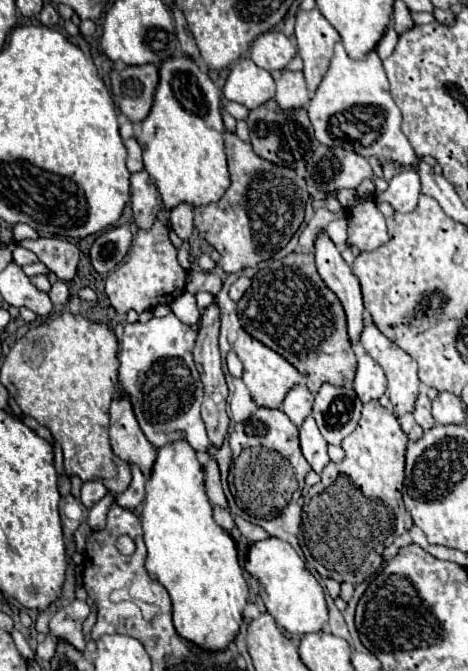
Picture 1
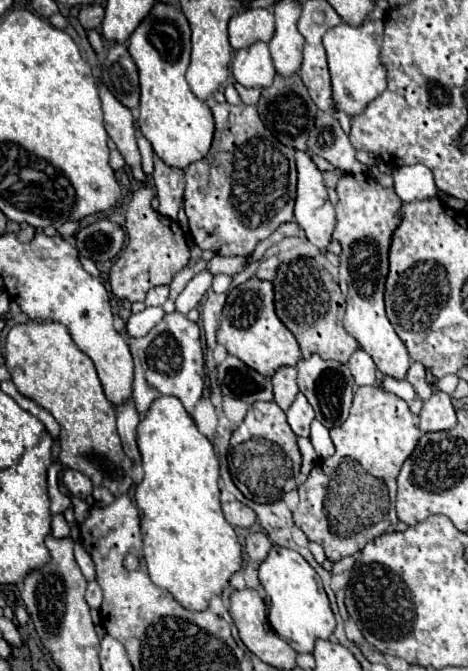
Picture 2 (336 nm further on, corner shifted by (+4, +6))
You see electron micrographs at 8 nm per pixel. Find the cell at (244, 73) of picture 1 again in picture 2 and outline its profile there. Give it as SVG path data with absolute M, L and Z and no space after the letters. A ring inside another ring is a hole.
M256 41L246 49L238 49L232 61L232 73L244 87L268 87L276 75L268 45Z

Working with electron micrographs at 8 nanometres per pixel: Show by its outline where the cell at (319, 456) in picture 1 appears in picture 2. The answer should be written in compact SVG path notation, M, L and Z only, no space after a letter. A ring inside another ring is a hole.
M298 393L294 403L290 405L290 409L286 411L288 415L288 425L292 427L292 431L300 437L310 437L310 423L314 419L314 409L310 407L308 399L304 397L304 393Z

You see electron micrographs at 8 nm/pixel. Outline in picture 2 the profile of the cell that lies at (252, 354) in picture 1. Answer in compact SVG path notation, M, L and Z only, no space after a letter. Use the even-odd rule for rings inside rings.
M258 277L248 279L246 283L234 287L228 293L216 339L220 345L226 347L230 355L238 357L250 369L256 369L266 377L270 377L282 365L294 367L302 357L298 341L292 337L290 329L276 317L276 307L272 301L272 283L260 281Z

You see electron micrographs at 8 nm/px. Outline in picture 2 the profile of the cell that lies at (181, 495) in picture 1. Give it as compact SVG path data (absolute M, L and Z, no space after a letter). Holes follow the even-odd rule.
M162 395L152 401L138 423L138 449L144 465L144 479L136 486L134 499L142 521L143 554L150 579L158 587L166 589L182 607L204 611L208 609L210 597L220 595L228 585L230 575L242 567L242 547L220 509L220 463L214 447L210 439L198 431L180 399Z

